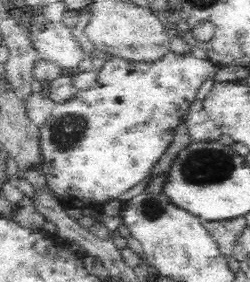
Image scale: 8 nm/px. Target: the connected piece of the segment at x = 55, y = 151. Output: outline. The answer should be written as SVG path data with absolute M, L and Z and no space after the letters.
M190 52L165 56L155 62L131 62L112 57L96 72L97 82L88 90L79 90L67 102L58 103L43 93L37 86L23 100L28 117L38 126L43 153L42 172L48 188L65 208L80 208L90 212L92 206L105 205L137 186L149 176L170 146L175 128L185 122L189 104L195 100L197 91L206 80L214 79L222 66L207 59L195 58Z

